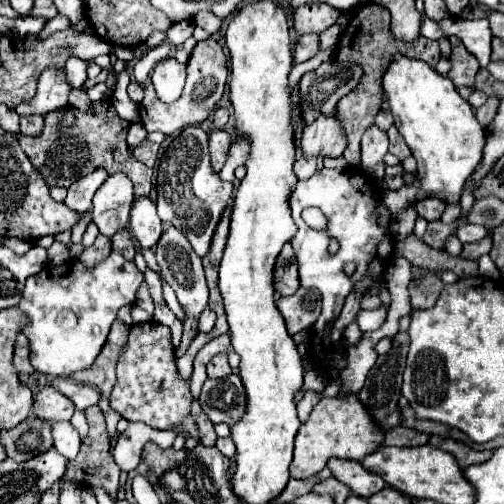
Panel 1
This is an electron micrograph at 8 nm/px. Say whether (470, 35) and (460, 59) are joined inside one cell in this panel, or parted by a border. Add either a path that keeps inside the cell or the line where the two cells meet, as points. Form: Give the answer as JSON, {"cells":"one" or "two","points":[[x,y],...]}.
{"cells":"two","points":[[448,38],[451,36],[459,37],[465,48],[477,58],[480,67]]}

